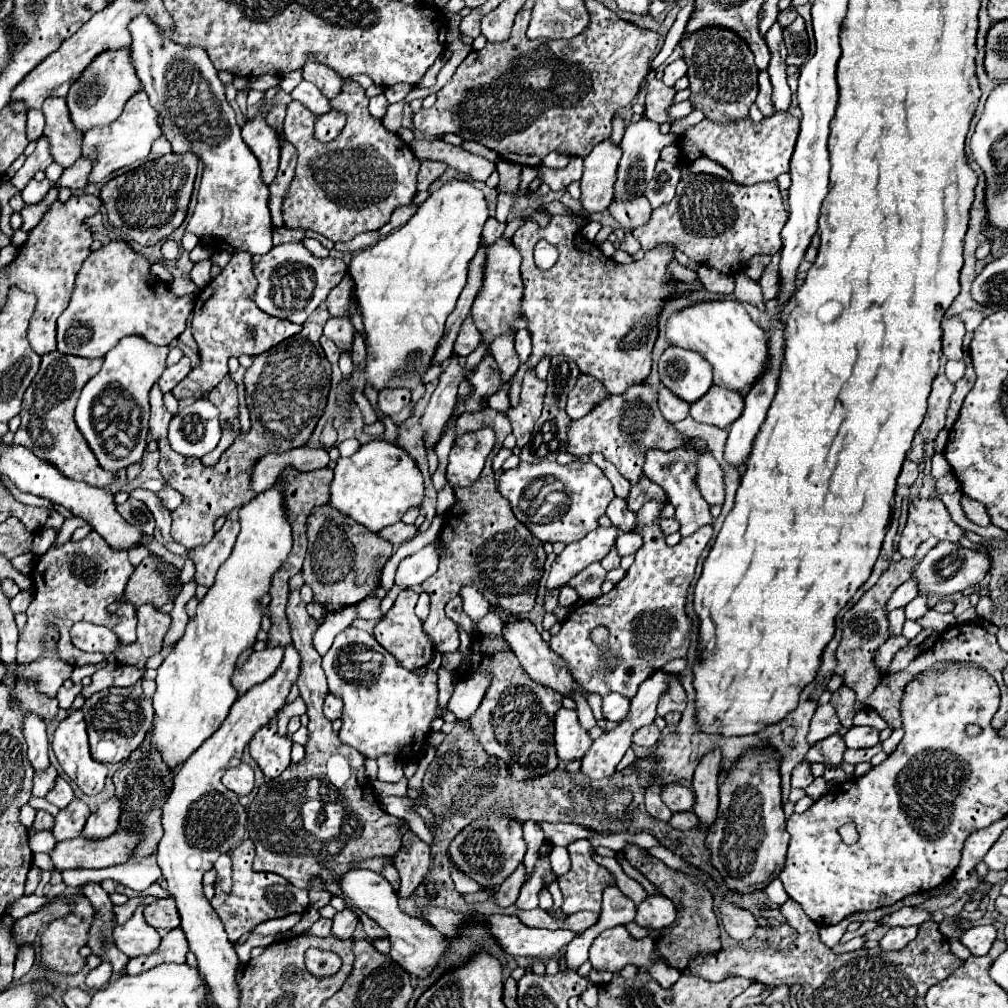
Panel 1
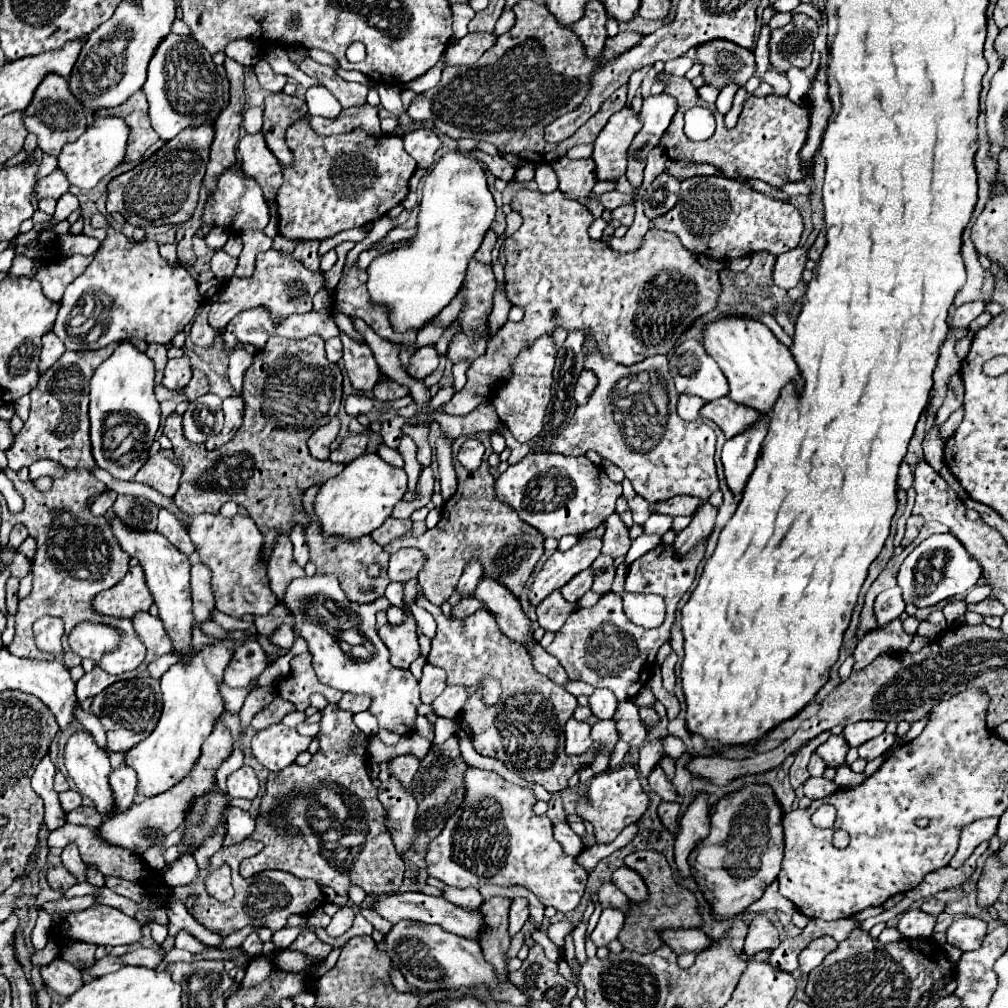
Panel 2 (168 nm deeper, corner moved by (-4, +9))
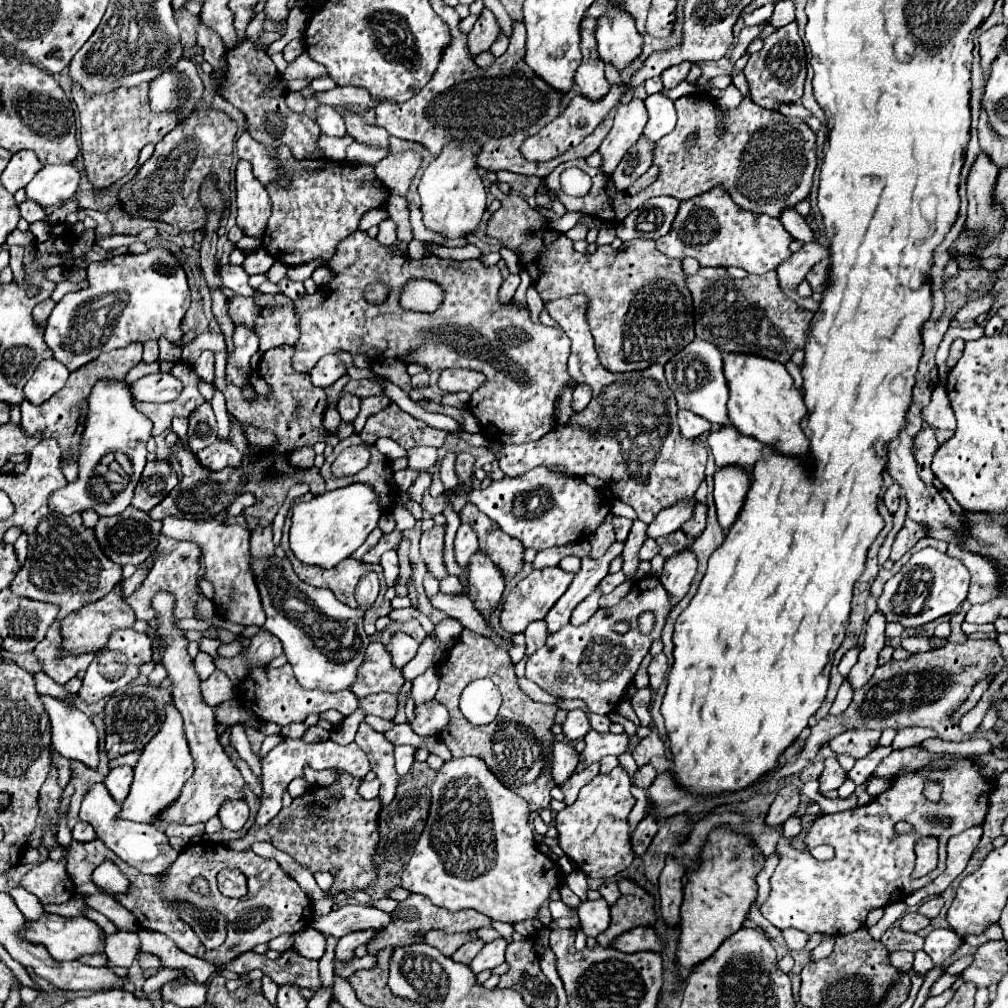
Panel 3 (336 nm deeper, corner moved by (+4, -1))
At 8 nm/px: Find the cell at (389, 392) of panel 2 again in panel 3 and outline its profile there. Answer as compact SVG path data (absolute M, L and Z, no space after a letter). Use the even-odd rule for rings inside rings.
M383 394L363 398L363 400L361 400L361 412L359 412L359 416L355 418L355 422L353 422L355 434L359 434L359 432L361 432L361 428L365 426L365 422L367 422L367 418L369 418L369 416L373 416L373 414L381 412L381 410L383 410L383 408L387 408L389 404L391 404L391 400L389 400L387 396L383 396Z

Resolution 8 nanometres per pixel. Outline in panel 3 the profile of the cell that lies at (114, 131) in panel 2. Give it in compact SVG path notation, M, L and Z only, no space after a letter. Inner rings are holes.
M75 164L71 166L43 166L37 176L25 186L27 200L49 208L61 206L69 200L79 186L79 172Z

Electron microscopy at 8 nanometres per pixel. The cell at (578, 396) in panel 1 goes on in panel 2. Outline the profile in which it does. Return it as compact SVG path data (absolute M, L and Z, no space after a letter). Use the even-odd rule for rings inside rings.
M583 370L577 384L575 384L575 400L577 404L585 404L589 400L589 396L593 394L597 386L597 376L591 370Z

